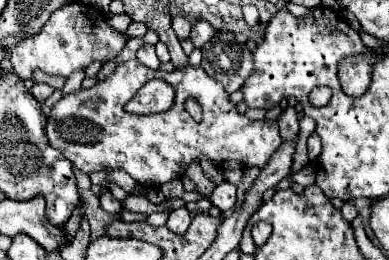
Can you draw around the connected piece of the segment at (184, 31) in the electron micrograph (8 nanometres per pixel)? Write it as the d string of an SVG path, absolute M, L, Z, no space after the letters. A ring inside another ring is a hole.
M182 16L172 17L172 27L179 40L187 40L191 32L191 22Z

